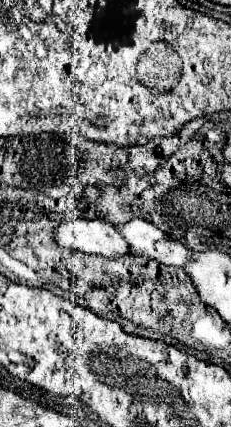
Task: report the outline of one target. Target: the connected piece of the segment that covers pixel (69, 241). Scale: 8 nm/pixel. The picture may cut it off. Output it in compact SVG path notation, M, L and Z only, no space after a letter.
M72 219L54 229L54 241L62 249L76 249L104 257L120 257L128 253L128 243L118 235L116 227L100 219Z

